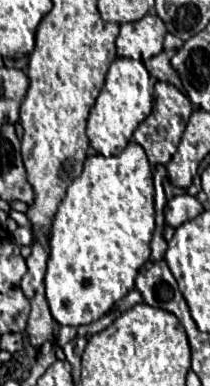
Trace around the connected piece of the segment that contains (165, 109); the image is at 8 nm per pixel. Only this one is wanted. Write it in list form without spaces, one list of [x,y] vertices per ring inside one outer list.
[[[159,81],[159,83],[155,83],[155,89],[153,89],[153,111],[135,129],[132,141],[139,143],[145,149],[145,153],[147,153],[151,163],[165,165],[175,155],[179,139],[181,139],[181,133],[183,133],[191,113],[193,113],[193,103],[189,103],[189,99],[177,87],[173,87],[171,83]]]

